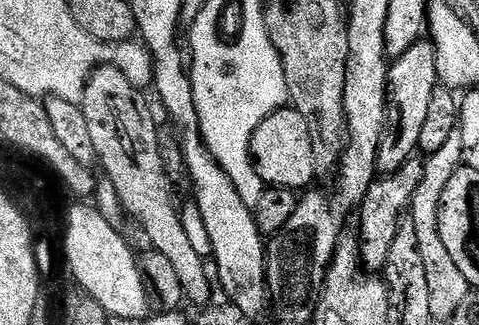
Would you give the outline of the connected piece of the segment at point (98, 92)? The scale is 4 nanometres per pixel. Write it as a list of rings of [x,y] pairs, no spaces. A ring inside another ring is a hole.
[[[98,67],[85,85],[81,104],[85,122],[89,124],[93,149],[97,149],[98,166],[103,167],[102,174],[113,181],[124,212],[139,222],[144,237],[151,242],[148,243],[150,250],[161,253],[172,263],[182,298],[195,307],[203,307],[211,299],[213,279],[208,264],[207,267],[203,264],[205,257],[193,249],[185,234],[183,216],[171,193],[165,169],[161,169],[160,128],[155,127],[151,107],[143,95],[146,94],[134,87],[119,67]]]

